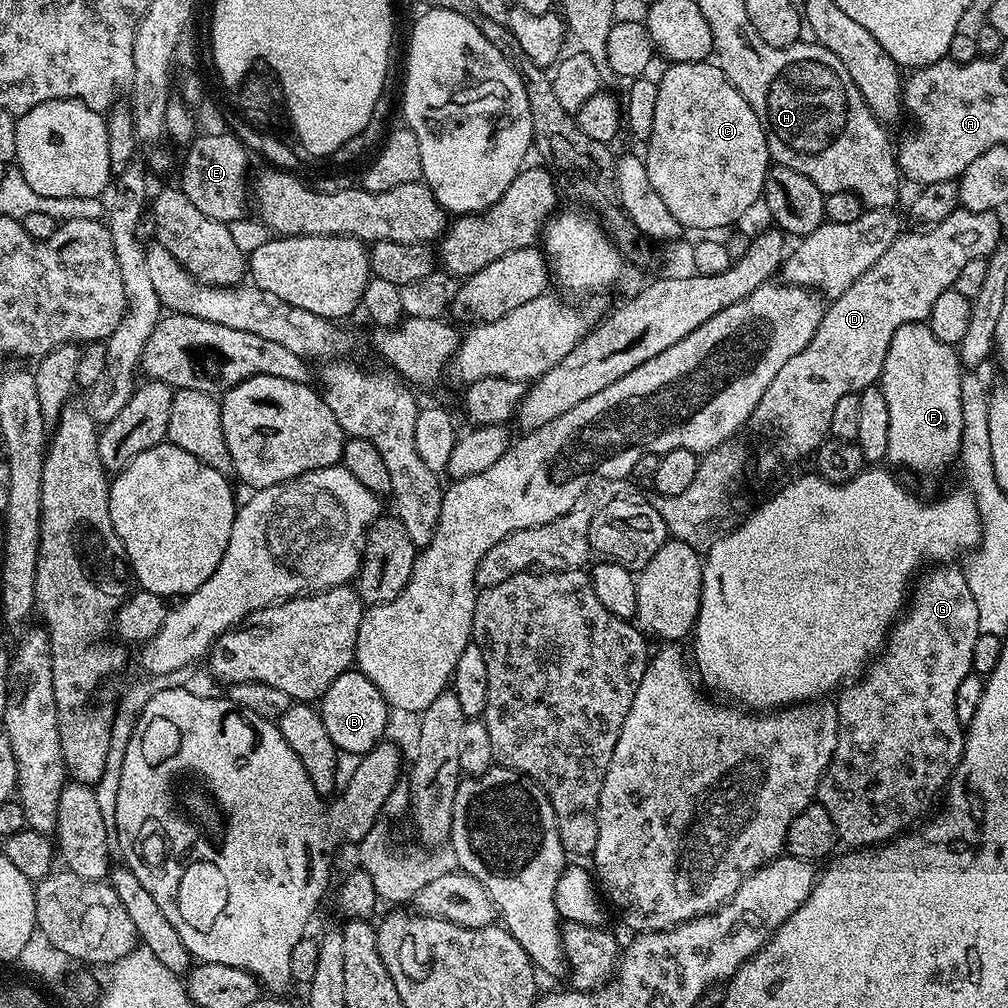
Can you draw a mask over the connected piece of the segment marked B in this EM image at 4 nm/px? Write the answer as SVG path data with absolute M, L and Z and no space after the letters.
M358 670L343 672L328 687L318 701L318 711L322 722L326 726L326 734L330 734L330 742L334 742L334 746L341 753L349 752L353 758L363 756L365 752L370 751L371 748L375 748L377 744L385 739L389 709L390 705L384 700L383 694Z

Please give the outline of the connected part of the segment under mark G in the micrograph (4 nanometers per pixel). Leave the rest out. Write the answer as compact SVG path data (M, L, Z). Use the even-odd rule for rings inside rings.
M944 562L929 567L915 581L910 603L892 625L882 651L865 667L859 679L841 687L835 697L836 738L832 761L816 787L816 800L830 814L837 839L848 844L847 847L878 846L915 825L935 802L936 795L947 789L964 753L965 729L954 711L954 697L958 695L962 678L973 675L974 642L978 642L981 631L978 605L974 603L974 594L970 594L965 569L954 565Z

